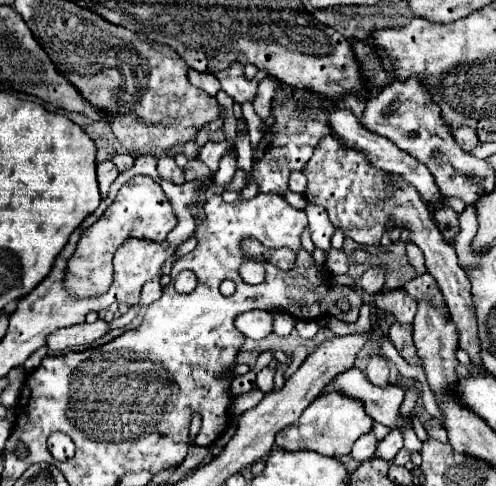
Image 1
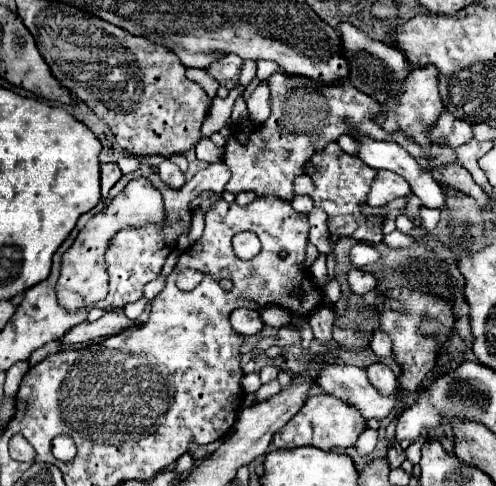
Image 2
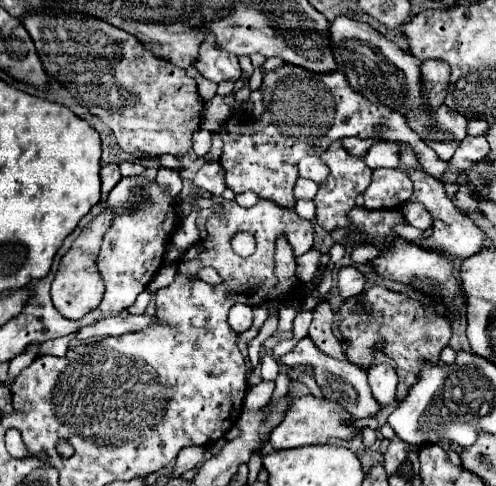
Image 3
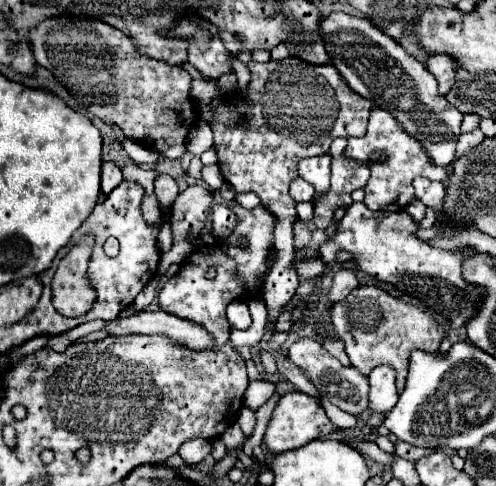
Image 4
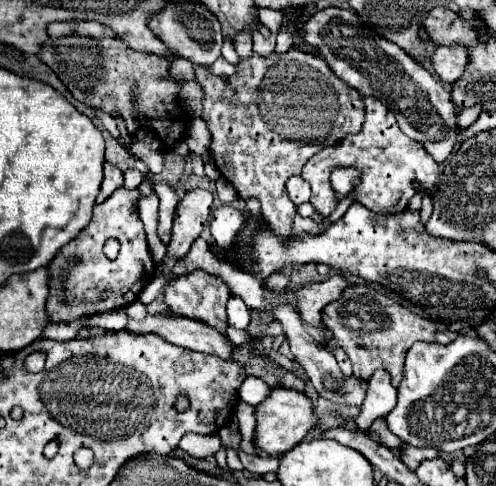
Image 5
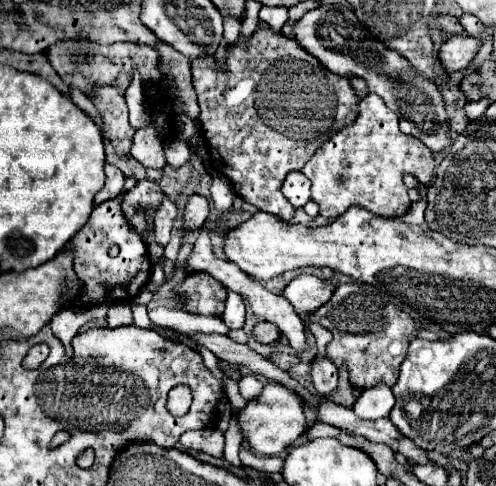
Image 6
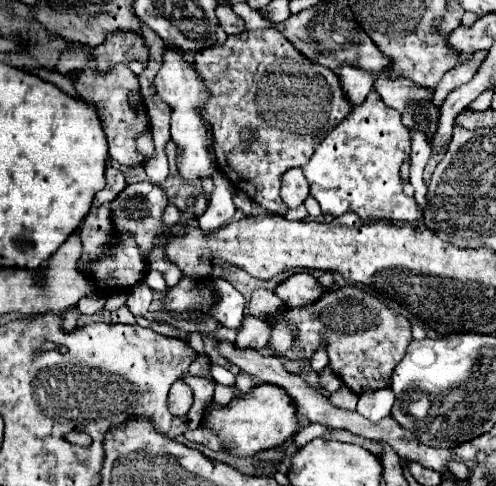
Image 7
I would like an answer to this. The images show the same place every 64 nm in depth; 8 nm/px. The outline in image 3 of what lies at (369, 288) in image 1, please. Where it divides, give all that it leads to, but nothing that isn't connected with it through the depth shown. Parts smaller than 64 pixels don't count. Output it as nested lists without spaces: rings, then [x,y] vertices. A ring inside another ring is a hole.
[[[344,266],[338,270],[338,288],[336,292],[342,298],[350,298],[356,296],[364,290],[364,276],[354,268],[354,266]]]

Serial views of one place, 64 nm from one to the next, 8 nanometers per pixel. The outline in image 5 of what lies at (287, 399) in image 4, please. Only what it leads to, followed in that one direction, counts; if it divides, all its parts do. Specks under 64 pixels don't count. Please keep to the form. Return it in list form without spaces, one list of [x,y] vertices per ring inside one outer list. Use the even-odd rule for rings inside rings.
[[[274,386],[272,392],[254,410],[256,410],[254,446],[266,452],[268,456],[282,456],[284,452],[292,450],[316,422],[310,400],[302,392],[284,386]]]

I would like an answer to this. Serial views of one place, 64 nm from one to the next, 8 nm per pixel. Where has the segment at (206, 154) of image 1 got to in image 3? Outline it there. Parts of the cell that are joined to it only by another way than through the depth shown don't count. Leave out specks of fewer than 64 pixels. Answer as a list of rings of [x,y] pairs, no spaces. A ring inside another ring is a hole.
[[[204,128],[196,130],[194,136],[192,136],[192,150],[194,150],[194,154],[198,158],[204,158],[208,154],[210,146],[212,146],[212,132],[208,132]]]

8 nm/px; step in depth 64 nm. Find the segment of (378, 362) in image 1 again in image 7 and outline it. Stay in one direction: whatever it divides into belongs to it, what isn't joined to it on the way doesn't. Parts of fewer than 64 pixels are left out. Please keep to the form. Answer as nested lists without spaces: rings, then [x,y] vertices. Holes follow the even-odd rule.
[[[380,388],[360,394],[356,412],[360,412],[370,422],[378,422],[390,414],[392,404],[394,404],[394,392],[390,388]]]

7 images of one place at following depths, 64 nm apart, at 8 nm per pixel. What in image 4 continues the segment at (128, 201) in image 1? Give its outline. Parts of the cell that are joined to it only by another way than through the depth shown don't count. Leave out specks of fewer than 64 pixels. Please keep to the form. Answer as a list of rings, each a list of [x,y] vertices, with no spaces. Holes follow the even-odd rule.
[[[92,238],[78,242],[76,246],[72,246],[68,256],[62,258],[54,274],[54,306],[66,316],[80,316],[92,306],[94,288],[86,280],[90,250]]]

